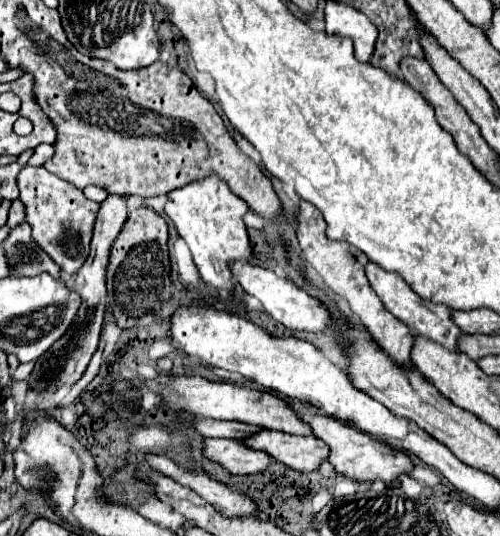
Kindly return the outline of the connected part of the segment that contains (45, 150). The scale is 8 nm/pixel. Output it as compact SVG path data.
M38 145L34 155L30 157L28 165L36 165L36 167L44 165L48 159L52 159L52 155L54 155L54 145Z

